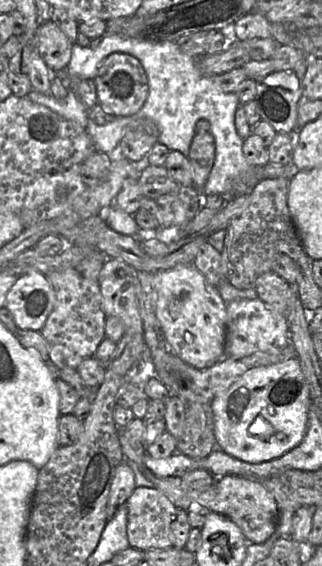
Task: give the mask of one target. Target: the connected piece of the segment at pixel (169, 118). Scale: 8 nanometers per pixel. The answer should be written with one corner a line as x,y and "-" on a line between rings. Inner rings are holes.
106,33
100,45
91,49
73,44
71,59
66,67
69,78
94,79
103,60
112,53
127,53
137,58
148,77
149,93
143,107
134,115
115,117
111,122
99,126
89,122
88,109
70,88
63,99
56,99
53,95
32,90
28,98
43,105
67,120
87,127
96,150
111,153
120,143
129,124
140,118
152,119
159,129
159,142
170,151
179,151
189,156
190,145
196,134
195,126
199,119
206,119
210,123
210,133
215,141
215,161
206,184
201,191
202,197
211,194
229,194
234,179
248,177
253,168
242,151
243,141
235,128
235,112
241,103
236,93
224,92
218,84
218,75
206,75
197,65
199,58
192,57
180,50
174,41
150,42
126,37
114,33

